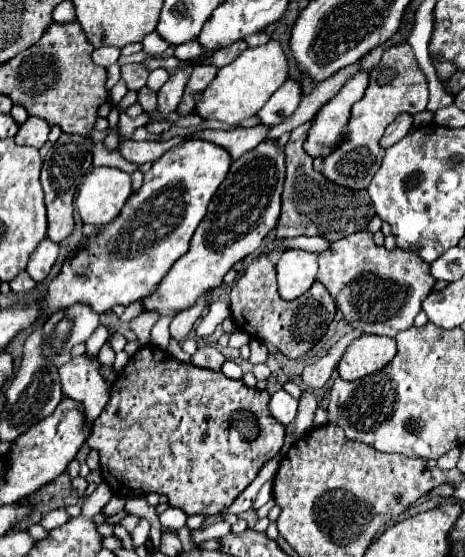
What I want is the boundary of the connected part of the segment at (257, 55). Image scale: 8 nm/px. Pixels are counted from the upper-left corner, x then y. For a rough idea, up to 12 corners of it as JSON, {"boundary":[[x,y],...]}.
{"boundary":[[282,43],[218,69],[196,113],[240,123],[288,79]]}

